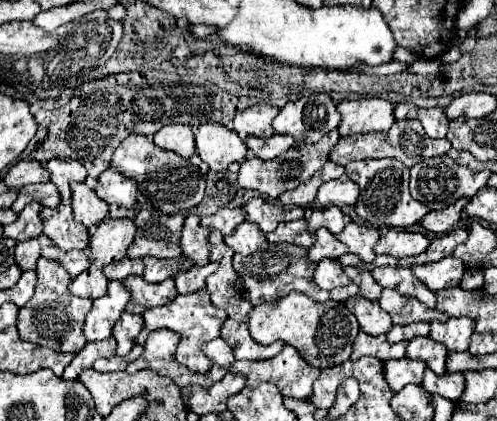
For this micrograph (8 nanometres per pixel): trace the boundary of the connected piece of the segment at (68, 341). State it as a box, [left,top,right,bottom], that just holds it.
[17,259,91,353]

